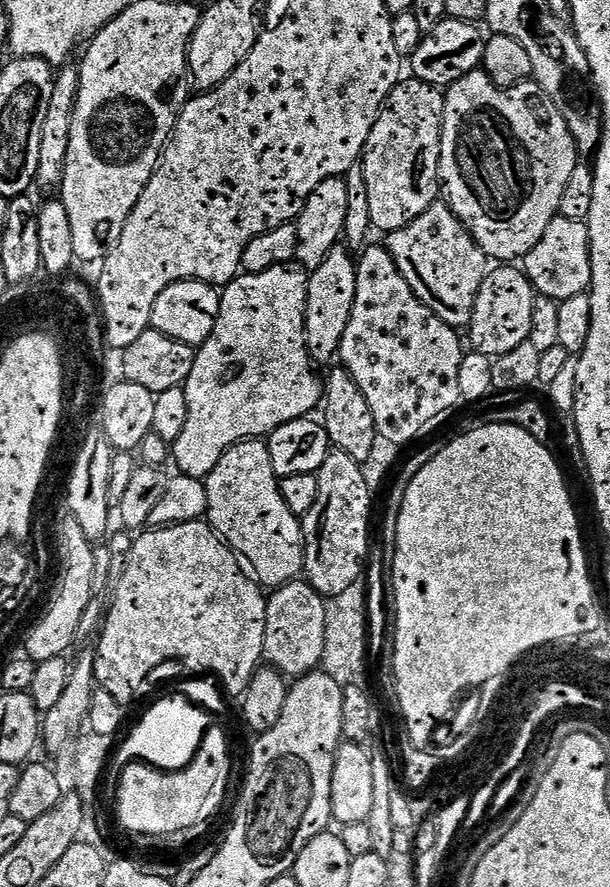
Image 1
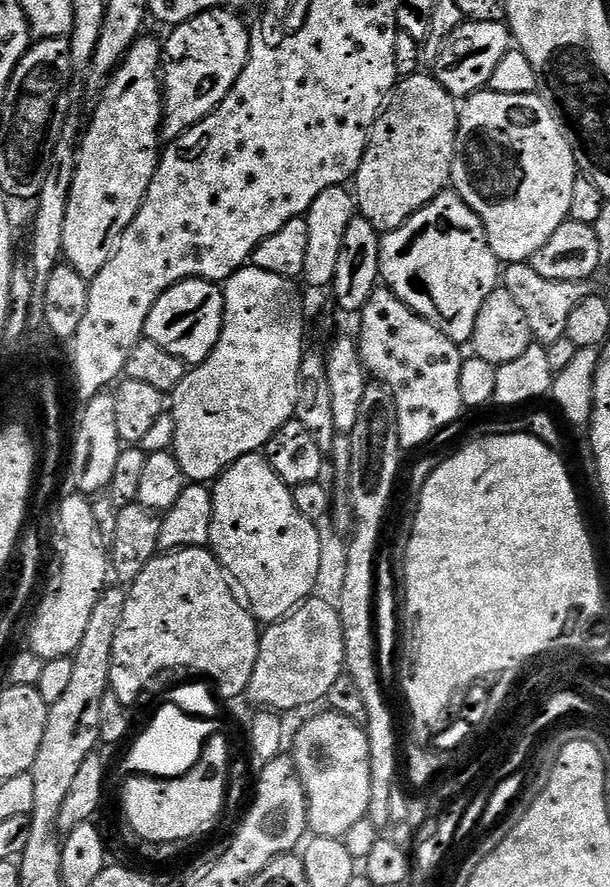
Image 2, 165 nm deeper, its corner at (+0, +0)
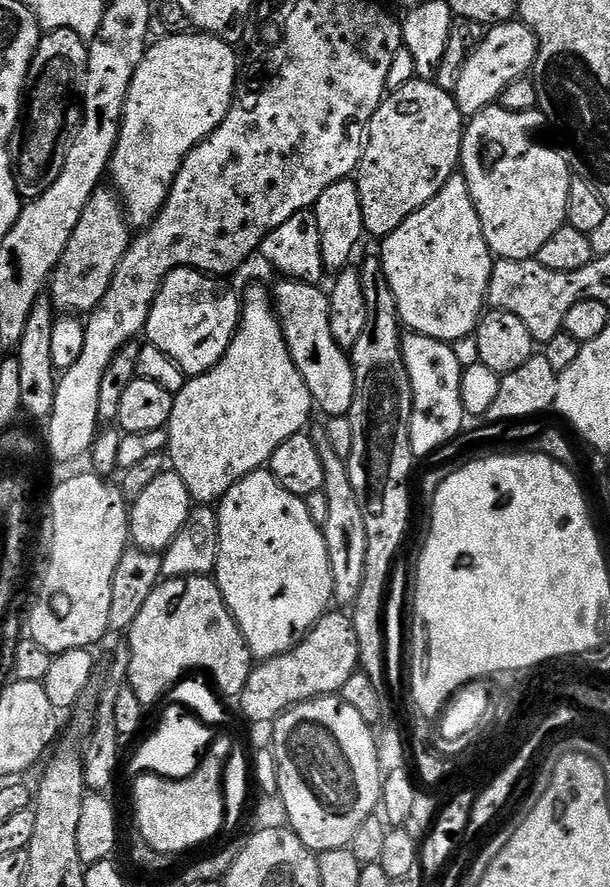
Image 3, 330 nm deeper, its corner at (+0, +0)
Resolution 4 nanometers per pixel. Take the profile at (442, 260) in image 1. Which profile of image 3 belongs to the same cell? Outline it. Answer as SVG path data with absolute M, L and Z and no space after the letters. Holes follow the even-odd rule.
M462 174L452 176L444 183L442 190L438 190L438 194L426 202L426 206L410 214L410 218L406 218L398 230L383 237L381 244L384 245L378 249L378 255L384 267L386 282L390 282L390 290L394 294L396 315L399 316L401 325L435 340L457 342L467 336L469 339L486 311L494 257L482 234L482 222L478 218L478 210L472 201L466 178Z

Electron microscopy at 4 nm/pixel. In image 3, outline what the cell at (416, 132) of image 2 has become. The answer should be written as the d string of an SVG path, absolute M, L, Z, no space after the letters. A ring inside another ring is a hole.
M417 78L398 91L385 95L368 124L364 153L360 167L354 173L358 194L362 198L362 222L369 237L383 238L398 230L398 226L402 226L410 214L426 206L426 202L430 202L430 198L442 190L444 183L457 175L465 127L466 117L458 110L455 95L442 90L432 80Z

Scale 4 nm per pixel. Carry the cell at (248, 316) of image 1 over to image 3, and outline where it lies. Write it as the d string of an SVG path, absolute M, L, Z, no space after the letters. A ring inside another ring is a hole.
M252 284L242 292L240 322L226 354L209 372L191 377L184 389L175 393L166 429L166 456L171 471L186 482L186 490L197 505L215 505L227 494L230 486L246 478L246 474L261 471L286 438L294 438L294 434L305 431L312 412L312 395L302 374L298 374L298 366L294 366L290 358L284 331L276 317L272 293L267 287L264 289L260 284Z

